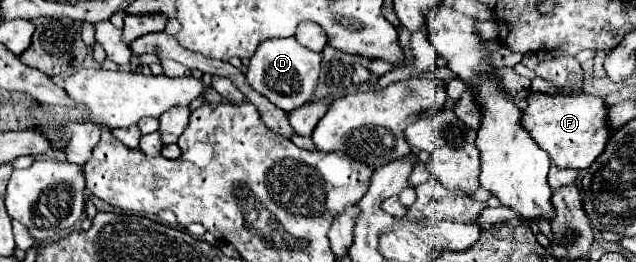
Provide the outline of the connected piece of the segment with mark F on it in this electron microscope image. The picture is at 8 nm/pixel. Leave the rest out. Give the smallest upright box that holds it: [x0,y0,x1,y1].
[523,93,611,169]

